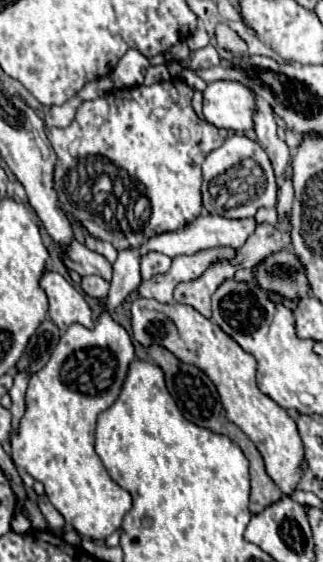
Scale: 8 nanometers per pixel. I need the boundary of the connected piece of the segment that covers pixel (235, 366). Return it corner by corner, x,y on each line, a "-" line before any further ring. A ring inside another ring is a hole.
137,298
131,304
131,328
135,342
139,342
141,346
149,348
151,344
159,342
179,360
201,368
209,376
209,380
217,386
227,418
253,440
265,460
267,474
283,490
283,494
289,496
295,490
299,476
303,474
303,444
299,440
295,420
287,414
287,410
283,410
277,402
273,402
257,388
255,358
245,352
231,336
227,336
217,324
201,316
189,304
161,304
157,300

